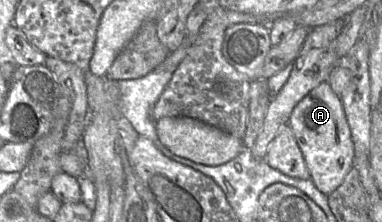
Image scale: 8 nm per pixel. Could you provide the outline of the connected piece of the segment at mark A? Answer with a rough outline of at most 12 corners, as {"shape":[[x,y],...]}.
{"shape":[[323,82],[287,124],[331,194],[354,165],[341,97]]}

